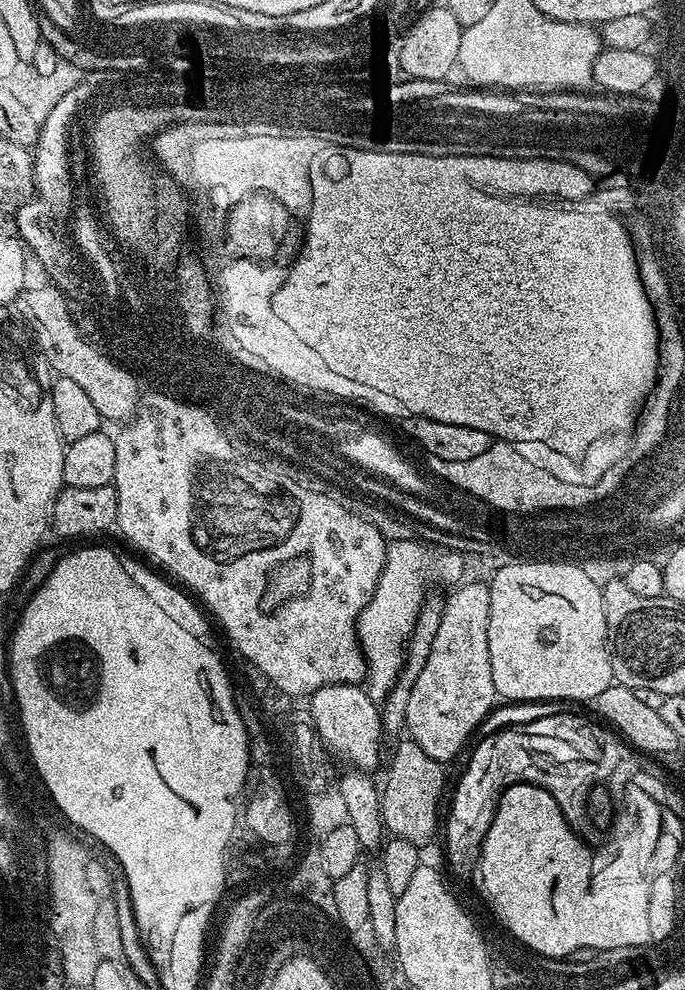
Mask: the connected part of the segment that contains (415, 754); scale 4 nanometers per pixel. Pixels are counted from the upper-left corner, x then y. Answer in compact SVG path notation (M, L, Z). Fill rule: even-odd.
M410 738L404 741L392 752L392 761L388 764L388 777L382 780L380 794L380 809L384 819L384 827L397 840L405 840L417 846L437 835L438 820L436 815L441 815L440 795L444 792L444 768L445 765L439 760L430 758L418 742Z

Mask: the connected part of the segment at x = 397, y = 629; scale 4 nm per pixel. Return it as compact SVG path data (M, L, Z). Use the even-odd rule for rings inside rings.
M388 550L378 586L356 624L360 648L368 664L366 691L371 700L383 702L388 697L388 691L394 686L396 676L404 665L404 653L414 630L414 622L418 618L420 607L424 605L426 593L433 587L431 582L422 586L422 568L422 554L414 554L408 550Z

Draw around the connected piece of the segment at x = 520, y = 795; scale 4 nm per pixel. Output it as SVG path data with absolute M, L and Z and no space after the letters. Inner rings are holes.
M515 784L500 795L500 801L494 814L494 822L490 822L490 830L484 839L478 881L484 887L488 900L500 920L512 931L513 941L525 944L532 954L548 954L548 944L560 944L560 936L552 936L556 928L552 928L552 920L560 920L560 912L552 912L552 908L560 908L560 900L552 900L548 896L548 880L588 880L588 859L585 856L592 850L577 833L567 824L558 802L547 787L539 784Z

